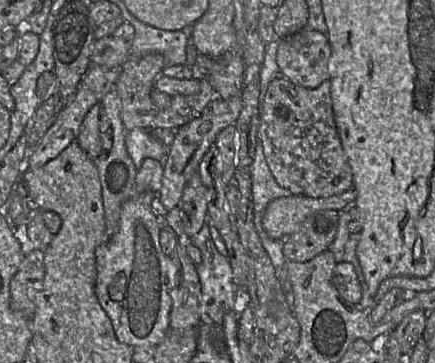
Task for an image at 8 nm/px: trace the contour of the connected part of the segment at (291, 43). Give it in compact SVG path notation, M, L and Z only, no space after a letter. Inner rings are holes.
M304 28L280 38L276 60L282 76L297 85L314 89L330 79L330 55L327 36Z

